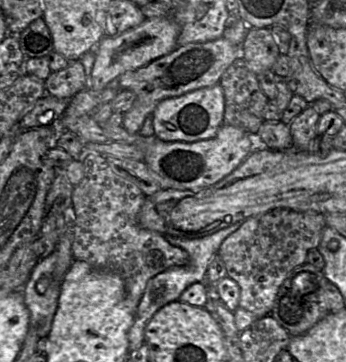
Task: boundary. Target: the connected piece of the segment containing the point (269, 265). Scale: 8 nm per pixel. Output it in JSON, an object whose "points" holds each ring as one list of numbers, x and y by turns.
{"points":[[274,209,245,220,218,251,227,276,240,287,239,307,259,318,270,315,280,286,295,268,306,263,308,252,319,246,326,226,321,212,291,209]]}

